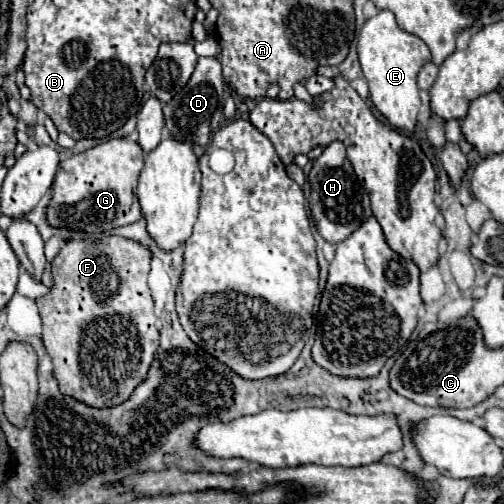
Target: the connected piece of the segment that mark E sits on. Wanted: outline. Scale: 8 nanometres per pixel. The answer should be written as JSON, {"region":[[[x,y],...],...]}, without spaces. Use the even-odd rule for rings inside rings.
{"region":[[[382,10],[370,18],[358,36],[358,60],[368,80],[370,100],[384,114],[384,118],[400,130],[414,130],[416,114],[420,108],[420,90],[416,76],[420,68],[430,62],[430,48],[414,34],[408,34],[396,26],[394,14]]]}

